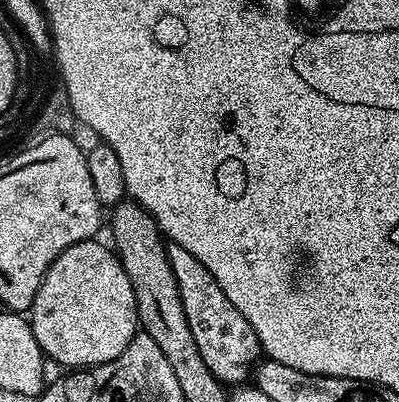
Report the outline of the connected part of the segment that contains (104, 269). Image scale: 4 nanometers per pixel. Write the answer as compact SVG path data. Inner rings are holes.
M90 239L67 247L67 251L63 251L51 263L35 295L31 310L33 334L50 362L58 361L61 365L69 365L65 367L102 365L123 355L127 343L131 343L131 339L139 331L131 279L127 279L127 271L123 271L121 259L116 252L108 244L100 245L99 242L100 240Z

